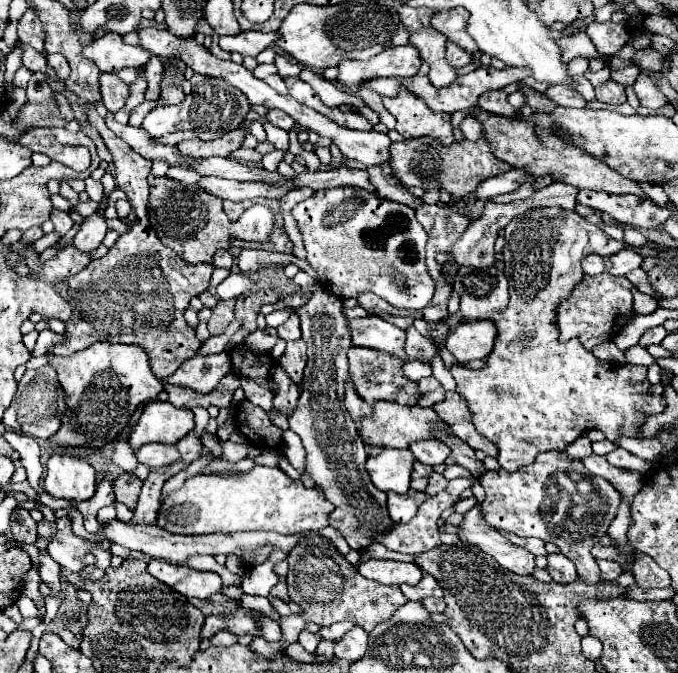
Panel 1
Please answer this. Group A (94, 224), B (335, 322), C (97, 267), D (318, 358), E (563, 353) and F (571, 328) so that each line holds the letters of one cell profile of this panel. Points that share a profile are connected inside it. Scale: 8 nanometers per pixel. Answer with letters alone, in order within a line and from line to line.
A
B D
C
E
F

